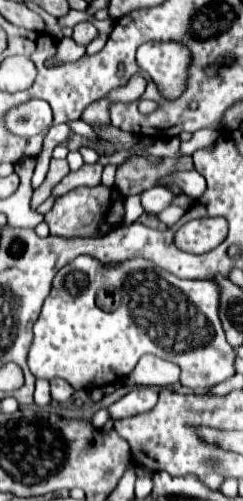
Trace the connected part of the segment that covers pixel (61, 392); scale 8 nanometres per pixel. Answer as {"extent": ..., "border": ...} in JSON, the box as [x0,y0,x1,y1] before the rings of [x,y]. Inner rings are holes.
{"extent":[53,378,74,402],"border":[[[57,378],[57,381],[53,381],[54,400],[56,400],[56,402],[66,402],[66,400],[74,394],[74,388],[62,379]]]}

